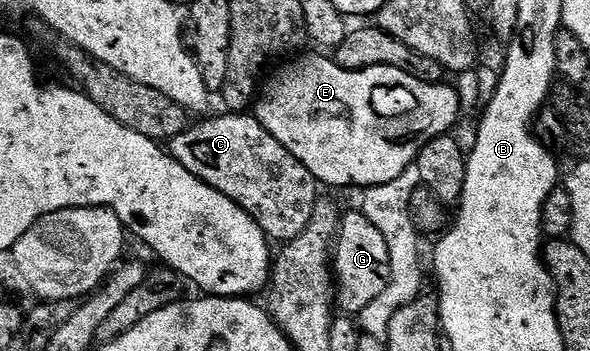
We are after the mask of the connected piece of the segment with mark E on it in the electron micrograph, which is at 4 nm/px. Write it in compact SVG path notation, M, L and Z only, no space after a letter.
M331 57L299 58L292 60L297 60L297 62L289 61L287 63L289 66L269 86L267 83L263 87L262 93L254 103L254 116L260 121L262 128L266 128L266 132L270 132L270 136L274 136L274 140L281 142L310 171L317 183L324 185L325 182L328 186L348 186L353 182L354 185L360 186L359 188L367 188L381 186L390 180L398 180L398 176L402 176L402 172L406 172L415 163L420 150L431 138L445 137L451 131L448 129L455 124L456 116L460 112L462 100L457 91L453 87L451 90L448 84L423 82L398 68L390 68L389 66L375 66L365 70L343 70Z

